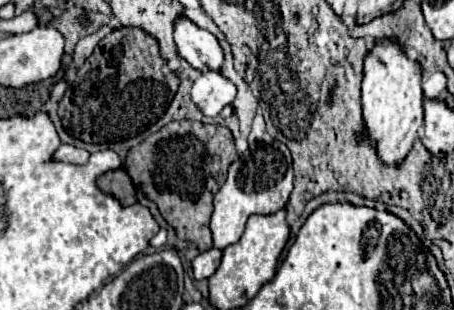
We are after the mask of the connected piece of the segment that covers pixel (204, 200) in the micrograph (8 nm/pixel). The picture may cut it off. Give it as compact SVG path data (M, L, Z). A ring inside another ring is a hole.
M182 119L164 125L140 145L132 147L126 155L126 171L134 177L134 183L138 183L136 187L158 205L162 217L180 239L192 241L200 249L210 249L212 233L208 223L212 215L212 199L224 185L230 163L236 159L238 151L234 147L234 137L226 127Z

